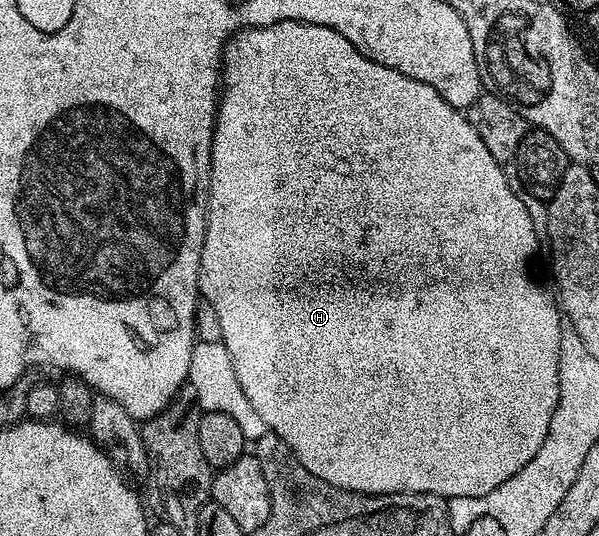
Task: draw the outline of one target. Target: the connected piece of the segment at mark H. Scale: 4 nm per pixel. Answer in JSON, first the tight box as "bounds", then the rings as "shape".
{"bounds":[198,20,564,498],"shape":[[[280,20],[280,21],[277,21],[277,22],[275,22],[275,23],[272,23],[272,24],[268,24],[268,25],[266,25],[266,27],[264,27],[264,28],[256,28],[256,27],[253,27],[253,26],[246,26],[246,27],[243,27],[243,28],[242,28],[242,29],[241,29],[241,30],[239,30],[239,31],[237,31],[237,32],[235,32],[235,33],[234,33],[234,35],[233,35],[233,36],[231,36],[231,37],[229,37],[229,39],[227,39],[227,41],[226,41],[226,46],[225,46],[225,49],[224,49],[224,63],[223,63],[223,64],[222,64],[222,65],[221,65],[221,68],[220,68],[220,99],[219,99],[219,102],[218,102],[218,117],[217,117],[217,118],[215,118],[215,119],[214,119],[214,137],[213,137],[213,138],[212,138],[212,150],[211,150],[211,151],[210,151],[210,188],[209,188],[209,191],[208,191],[208,195],[207,195],[207,196],[206,196],[206,237],[205,237],[205,238],[204,238],[204,246],[203,246],[203,247],[202,247],[202,257],[201,257],[201,258],[200,258],[200,270],[199,270],[199,271],[198,271],[198,287],[199,287],[199,289],[200,289],[200,296],[201,296],[201,299],[202,299],[202,300],[203,300],[203,301],[205,301],[205,303],[206,303],[206,300],[207,300],[207,302],[208,302],[208,303],[210,303],[210,308],[211,308],[211,310],[212,310],[212,311],[214,311],[214,316],[215,316],[215,318],[216,318],[216,319],[218,319],[218,328],[219,328],[219,330],[220,330],[220,331],[222,331],[222,333],[220,333],[220,339],[221,339],[221,341],[222,341],[222,345],[224,345],[224,346],[225,346],[225,347],[226,347],[226,349],[227,349],[227,350],[228,350],[228,354],[232,354],[232,366],[233,366],[233,367],[234,367],[234,369],[235,369],[235,370],[236,370],[236,378],[237,378],[237,379],[238,379],[238,381],[239,381],[239,382],[240,382],[240,386],[241,386],[241,387],[242,387],[242,389],[243,389],[243,390],[244,390],[244,394],[248,394],[248,402],[252,402],[252,407],[254,407],[254,408],[255,408],[255,410],[256,410],[256,414],[260,414],[260,418],[264,418],[264,422],[265,422],[265,423],[266,423],[266,426],[267,426],[267,429],[269,429],[269,431],[270,431],[270,432],[271,432],[271,433],[273,433],[273,432],[275,432],[275,434],[276,434],[276,435],[278,435],[278,436],[279,436],[279,438],[280,438],[280,439],[282,439],[282,440],[283,440],[283,442],[284,442],[284,443],[286,443],[286,444],[287,444],[287,446],[288,446],[288,447],[290,447],[290,452],[291,452],[291,454],[292,454],[292,455],[294,455],[294,456],[295,456],[295,458],[296,458],[296,459],[298,459],[298,460],[299,460],[299,462],[300,462],[300,463],[302,463],[302,466],[300,466],[300,468],[301,468],[301,471],[302,471],[302,472],[311,472],[311,473],[312,473],[312,474],[313,474],[313,476],[315,476],[315,477],[316,477],[316,478],[320,478],[320,479],[321,479],[321,480],[323,480],[323,481],[324,481],[324,482],[328,482],[328,483],[329,483],[329,484],[331,484],[331,485],[332,485],[332,486],[336,486],[336,487],[337,487],[337,488],[347,488],[347,489],[348,489],[348,490],[352,490],[352,491],[353,491],[353,492],[367,492],[367,493],[368,493],[368,495],[370,495],[370,496],[387,496],[387,495],[388,495],[388,494],[396,494],[396,493],[397,493],[397,492],[405,492],[405,493],[407,493],[407,494],[409,494],[409,493],[411,493],[411,492],[426,492],[426,493],[428,493],[428,494],[436,494],[436,495],[437,495],[437,496],[441,496],[441,497],[443,497],[443,498],[449,498],[449,497],[452,497],[452,496],[486,496],[486,495],[488,495],[488,494],[489,494],[489,493],[490,493],[490,492],[491,492],[491,491],[492,491],[492,490],[496,490],[496,486],[500,486],[500,485],[501,485],[501,484],[503,484],[503,483],[504,483],[504,482],[508,482],[508,478],[512,478],[512,477],[513,477],[513,476],[514,476],[514,475],[515,475],[515,474],[516,474],[516,473],[518,473],[518,472],[519,472],[519,470],[520,470],[520,469],[522,469],[522,468],[523,468],[523,467],[524,467],[524,466],[528,466],[528,462],[532,462],[532,458],[536,458],[536,450],[540,450],[540,446],[541,446],[541,445],[542,445],[542,443],[543,443],[543,442],[544,442],[544,438],[545,438],[545,437],[546,437],[546,435],[547,435],[547,434],[548,434],[548,426],[549,426],[549,425],[550,425],[550,423],[551,423],[551,422],[552,422],[552,414],[553,414],[553,413],[554,413],[554,411],[555,411],[555,410],[556,410],[556,406],[557,406],[557,405],[558,405],[558,399],[559,399],[559,398],[560,398],[560,338],[561,338],[561,337],[562,337],[562,321],[563,321],[563,319],[564,319],[564,316],[563,316],[563,313],[562,313],[562,312],[561,312],[561,311],[560,311],[560,304],[559,304],[559,301],[558,301],[558,300],[557,300],[557,299],[556,299],[556,296],[555,296],[555,293],[554,293],[554,292],[553,292],[553,291],[551,291],[551,289],[550,289],[550,288],[549,288],[549,287],[547,287],[547,288],[548,288],[548,289],[546,289],[546,288],[545,288],[545,286],[544,286],[544,285],[542,285],[542,284],[541,284],[541,282],[540,282],[540,281],[538,281],[538,280],[537,280],[537,278],[536,278],[536,277],[534,277],[534,259],[536,259],[536,258],[537,258],[537,256],[538,256],[538,236],[539,236],[539,240],[540,240],[540,228],[539,228],[539,225],[538,225],[538,228],[537,228],[537,226],[536,226],[536,225],[534,225],[534,220],[533,220],[533,218],[532,218],[532,217],[530,217],[530,212],[529,212],[529,210],[528,210],[528,209],[526,209],[526,204],[527,204],[527,201],[526,201],[526,200],[525,200],[525,199],[523,199],[523,197],[522,197],[522,196],[521,196],[521,195],[519,195],[519,193],[518,193],[518,192],[517,192],[517,191],[515,191],[515,192],[516,192],[516,193],[514,193],[514,192],[513,192],[513,190],[512,190],[512,189],[510,189],[510,184],[509,184],[509,182],[508,182],[508,181],[506,181],[506,172],[507,172],[507,169],[506,169],[506,168],[505,168],[505,167],[503,167],[503,165],[501,165],[501,164],[499,164],[499,163],[498,163],[498,160],[497,160],[497,159],[496,159],[496,158],[492,158],[492,154],[488,154],[488,146],[484,146],[484,142],[483,142],[483,141],[482,141],[482,139],[481,139],[481,138],[480,138],[480,134],[476,134],[476,130],[475,130],[475,129],[474,129],[474,128],[473,128],[473,127],[472,127],[472,126],[471,126],[471,125],[470,125],[470,121],[469,121],[469,119],[468,119],[468,116],[467,116],[467,113],[466,113],[466,112],[465,112],[465,111],[462,111],[462,110],[459,110],[459,109],[456,109],[456,108],[454,108],[454,107],[452,107],[452,106],[451,106],[451,104],[450,104],[450,103],[449,103],[449,102],[448,102],[448,101],[446,101],[446,100],[445,100],[445,98],[444,98],[444,97],[443,97],[443,96],[442,96],[442,95],[441,95],[441,94],[439,94],[439,92],[437,92],[437,91],[436,91],[436,90],[432,90],[432,86],[428,86],[428,85],[427,85],[427,84],[425,84],[425,83],[424,83],[424,82],[420,82],[420,81],[419,81],[419,80],[417,80],[417,79],[416,79],[416,78],[408,78],[408,77],[407,77],[407,76],[405,76],[405,75],[404,75],[404,74],[400,74],[400,73],[399,73],[399,72],[397,72],[397,71],[396,71],[396,70],[392,70],[392,69],[391,69],[391,68],[389,68],[389,67],[388,67],[388,66],[384,66],[384,65],[383,65],[383,64],[378,64],[378,63],[376,63],[376,61],[375,61],[375,60],[370,60],[370,59],[368,59],[368,57],[367,57],[367,56],[365,56],[365,55],[364,55],[364,54],[363,54],[363,52],[361,52],[361,51],[360,51],[360,50],[356,50],[356,46],[355,46],[355,45],[354,45],[354,44],[353,44],[353,43],[352,43],[352,42],[348,42],[348,38],[347,38],[347,37],[346,37],[346,36],[342,36],[342,35],[340,35],[340,33],[338,33],[338,29],[337,29],[337,28],[329,28],[329,27],[328,27],[328,26],[320,26],[320,25],[319,25],[319,24],[316,24],[316,23],[313,23],[313,22],[303,22],[303,21],[301,21],[301,20]]]}

